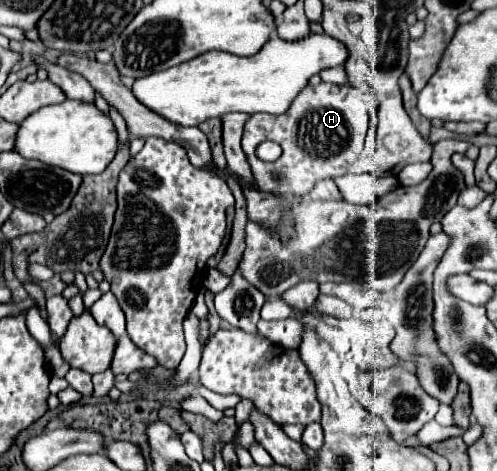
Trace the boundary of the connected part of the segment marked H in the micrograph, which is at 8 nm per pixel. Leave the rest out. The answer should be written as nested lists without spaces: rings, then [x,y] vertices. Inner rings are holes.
[[[332,83],[308,85],[298,99],[294,99],[286,115],[250,115],[244,125],[242,149],[258,187],[262,187],[262,191],[294,191],[306,195],[316,181],[346,175],[350,163],[354,163],[364,149],[370,117],[364,93],[350,85]],[[266,139],[282,147],[282,155],[274,163],[264,163],[254,153]]]

